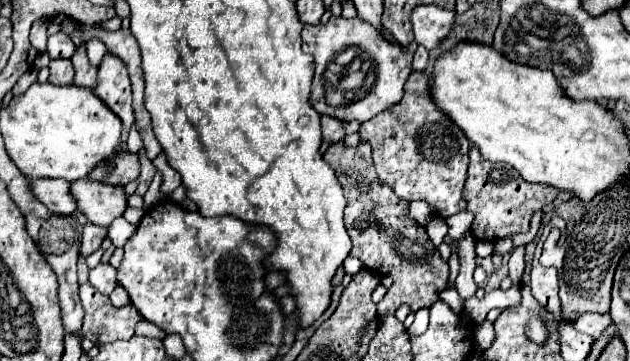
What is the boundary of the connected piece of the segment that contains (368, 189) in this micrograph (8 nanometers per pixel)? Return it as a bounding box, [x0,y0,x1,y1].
[325,142,449,314]

